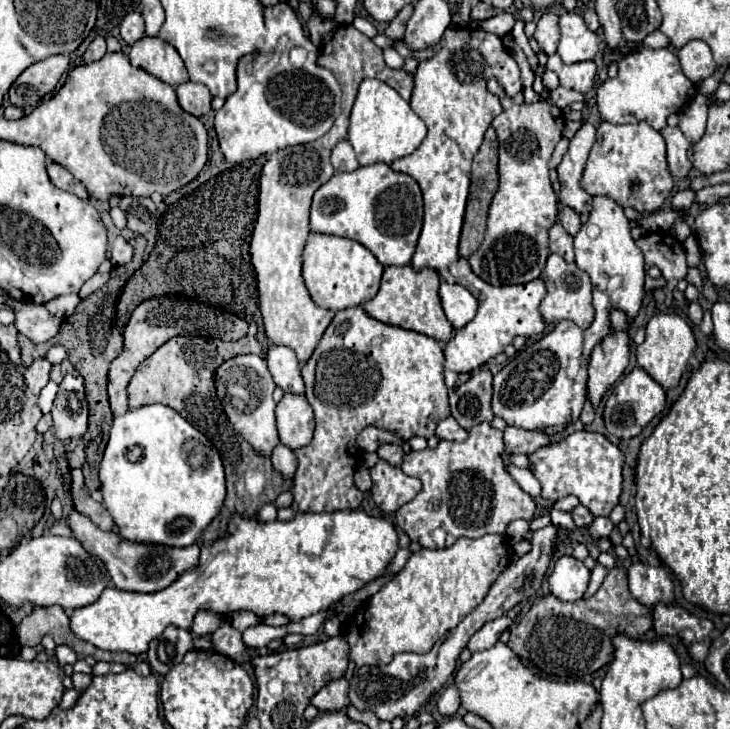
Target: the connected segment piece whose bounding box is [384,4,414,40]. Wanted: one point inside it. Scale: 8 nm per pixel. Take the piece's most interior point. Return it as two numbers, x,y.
395,30

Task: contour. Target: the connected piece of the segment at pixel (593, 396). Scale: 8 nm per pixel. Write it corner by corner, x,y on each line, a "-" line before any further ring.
612,310
612,334
602,340
590,356
588,364
588,400
598,408
608,388
624,374
628,366
628,322
618,310

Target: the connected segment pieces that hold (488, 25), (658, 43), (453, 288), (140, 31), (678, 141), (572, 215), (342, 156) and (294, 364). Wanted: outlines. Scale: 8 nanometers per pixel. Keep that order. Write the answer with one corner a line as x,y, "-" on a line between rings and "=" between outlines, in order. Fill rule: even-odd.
502,12
502,14
496,14
494,18
480,22
480,28
486,30
486,32
492,32
492,34
498,34
502,38
502,36
512,32
514,22
516,22
516,18
510,12
=
654,30
652,34
648,34
644,38
644,44
650,46
650,48
668,48
670,46
670,40
660,30
=
442,282
440,284
440,300
442,300
442,306
444,306
446,318
450,320
450,324
456,330
466,326
476,316
478,302
464,286
=
130,12
120,24
120,36
126,44
134,44
144,38
144,20
140,12
=
666,126
660,134
666,140
670,174
676,178
686,178
692,168
692,144
678,126
=
562,208
560,210
560,224
564,226
564,230
568,232
568,234
578,234
578,230
580,230
580,218
578,218
578,214
574,212
574,210
570,210
570,208
=
348,140
338,142
336,148
332,150
332,166
334,166
336,172
352,172
360,166
358,160
356,160
354,148
350,146
=
272,344
266,354
268,370
284,392
304,394
304,382
300,376
300,364
296,360
296,352
290,346
276,346

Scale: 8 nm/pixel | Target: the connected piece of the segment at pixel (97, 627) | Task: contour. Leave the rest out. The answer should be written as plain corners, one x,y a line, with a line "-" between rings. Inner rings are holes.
342,510
342,512
332,512
332,514
296,514
294,520
288,520
288,522
260,522
258,518
250,518
250,516
240,516
240,514
232,514
230,520
228,520
228,528
226,528
226,536
218,538
214,544
210,546
200,546
200,564
194,568
194,570
188,570
184,572
176,582
172,582
168,588
164,590
158,590
158,592
152,592
152,594
138,594
138,592
122,592
118,588
106,588
100,598
90,604
90,606
84,606
84,608
76,608
70,616
70,628
72,632
80,638
80,640
86,640
90,644
94,644
96,648
100,650
110,650
110,652
130,652
130,654
142,654
148,650
148,644
158,638
168,626
176,626
176,628
190,628
192,622
194,622
194,616
200,612
200,610
206,610
206,612
214,612
214,614
220,614
220,616
228,616
232,612
242,612
242,610
248,610
248,612
254,612
258,618
264,618
264,616
270,616
270,614
286,614
290,620
298,622
306,616
312,616
316,612
324,612
332,602
364,588
370,580
378,578
384,574
390,558
396,554
398,550
398,534
396,534
396,528
388,522
388,520
382,520
382,518
374,518
374,516
368,516
366,512
362,510

